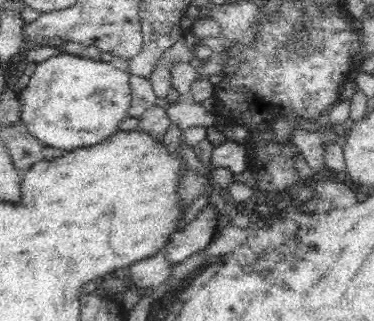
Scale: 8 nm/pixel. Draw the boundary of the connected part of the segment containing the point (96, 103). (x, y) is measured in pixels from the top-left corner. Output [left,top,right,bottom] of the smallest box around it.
[17,53,131,152]

